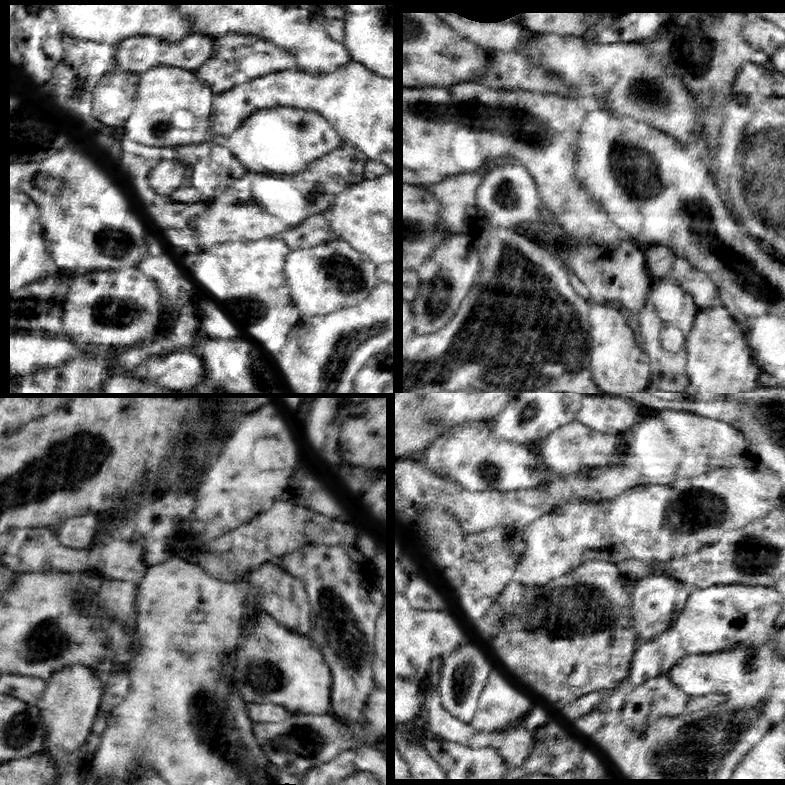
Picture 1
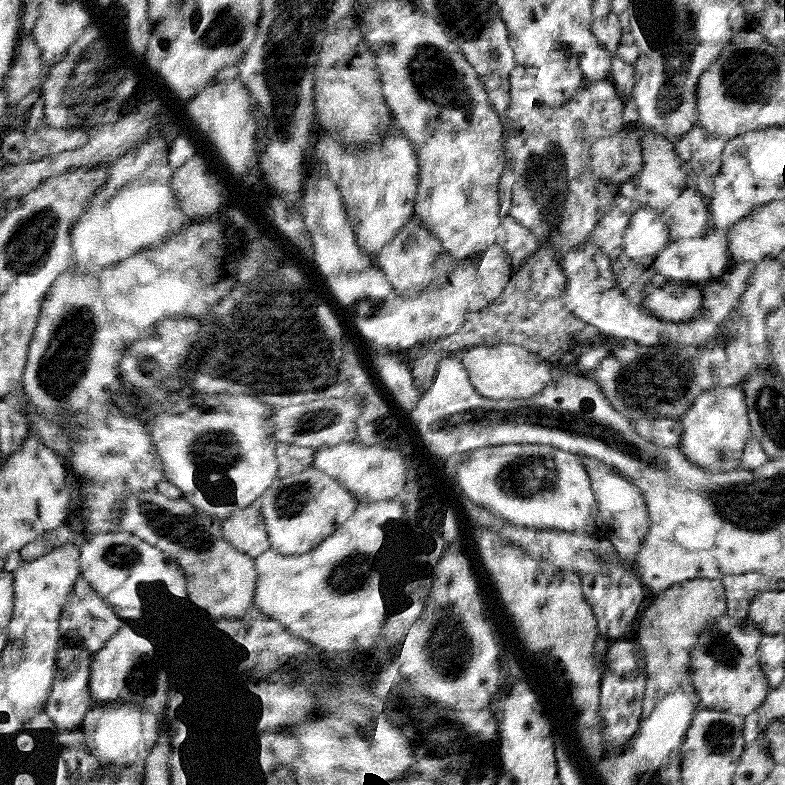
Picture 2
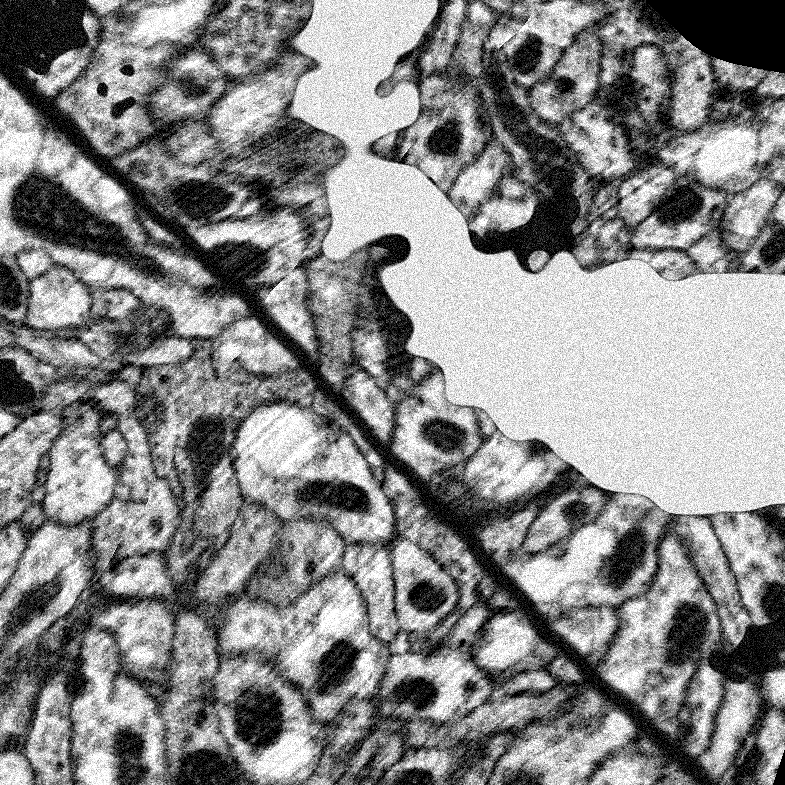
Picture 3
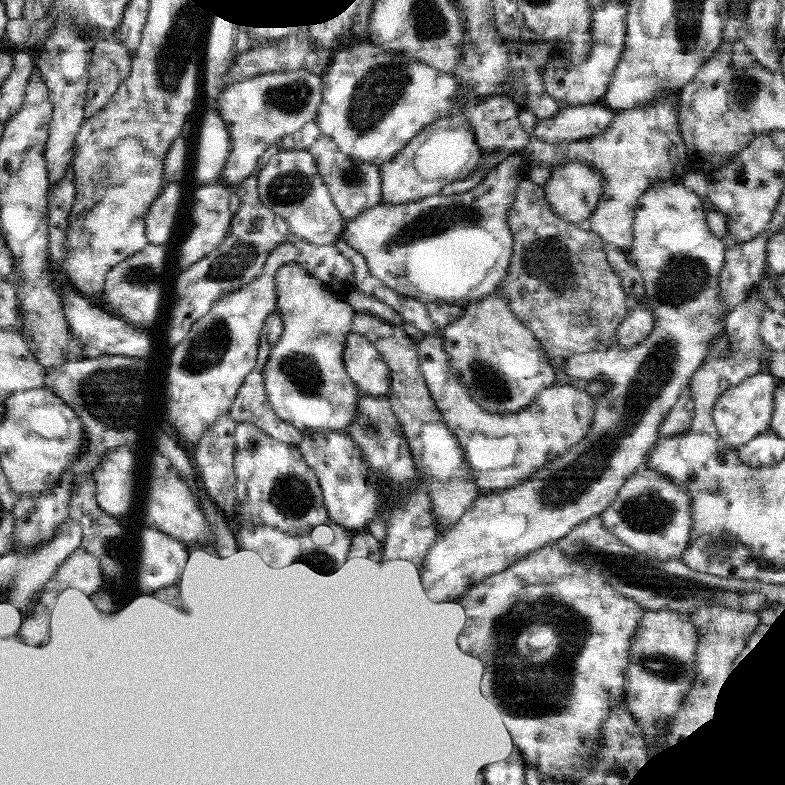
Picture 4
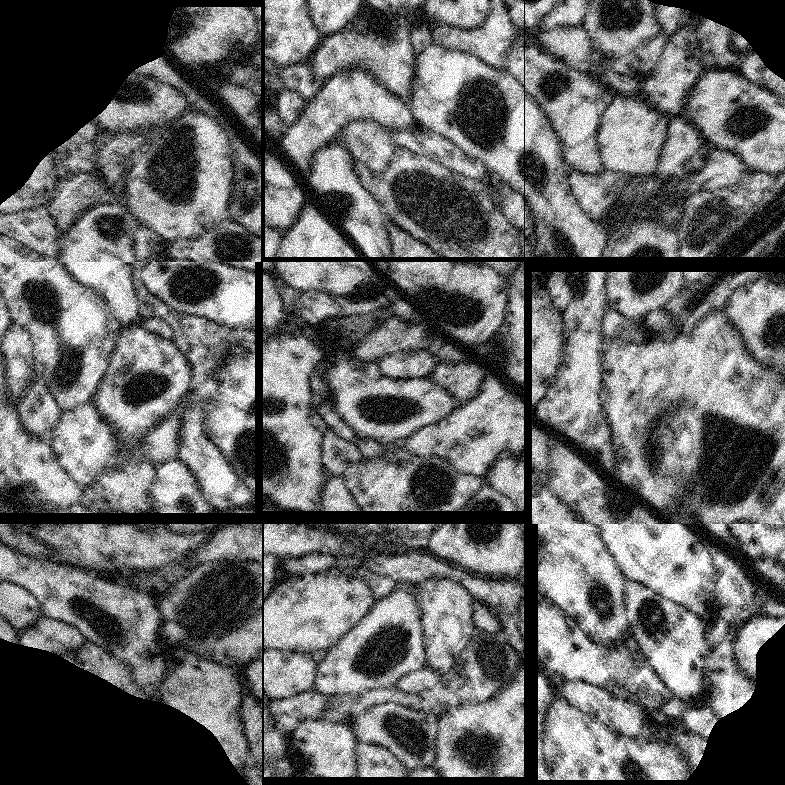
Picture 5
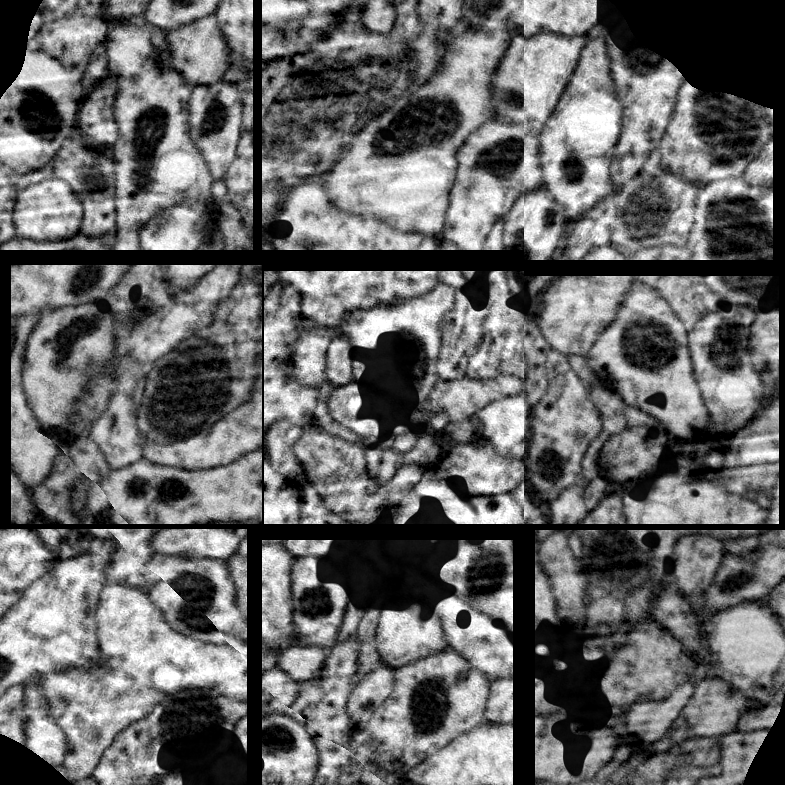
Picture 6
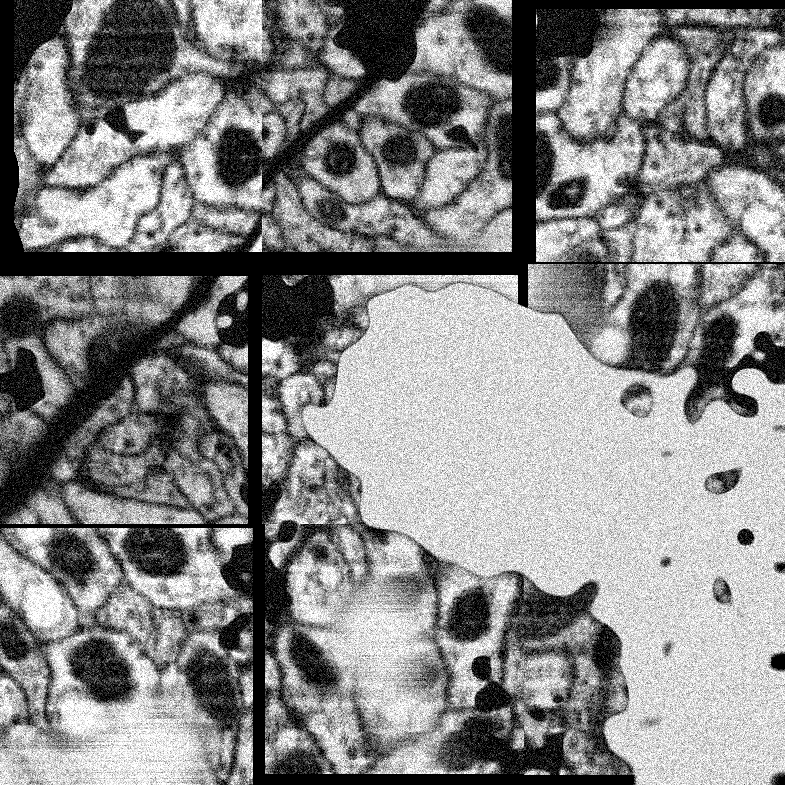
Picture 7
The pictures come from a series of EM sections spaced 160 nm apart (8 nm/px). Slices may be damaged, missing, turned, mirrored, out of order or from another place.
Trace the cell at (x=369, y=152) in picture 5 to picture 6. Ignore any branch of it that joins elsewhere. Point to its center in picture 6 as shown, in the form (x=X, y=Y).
(x=276, y=317)

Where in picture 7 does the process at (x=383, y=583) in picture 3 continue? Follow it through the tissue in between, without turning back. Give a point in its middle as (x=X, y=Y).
(x=401, y=154)

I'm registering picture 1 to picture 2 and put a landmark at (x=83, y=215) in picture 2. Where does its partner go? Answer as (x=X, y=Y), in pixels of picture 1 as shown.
(x=666, y=156)

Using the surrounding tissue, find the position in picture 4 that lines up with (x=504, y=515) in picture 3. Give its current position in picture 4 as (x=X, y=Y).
(x=196, y=321)

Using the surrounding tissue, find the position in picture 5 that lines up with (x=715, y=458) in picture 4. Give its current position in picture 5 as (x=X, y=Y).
(x=642, y=187)

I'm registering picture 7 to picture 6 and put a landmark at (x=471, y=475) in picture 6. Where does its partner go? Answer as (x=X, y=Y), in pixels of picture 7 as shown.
(x=267, y=362)

